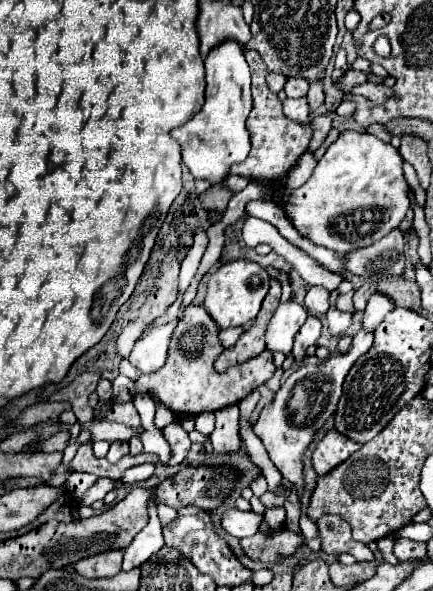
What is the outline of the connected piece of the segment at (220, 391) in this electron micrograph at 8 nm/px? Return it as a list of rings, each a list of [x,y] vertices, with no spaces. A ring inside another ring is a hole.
[[[190,304],[172,332],[168,360],[164,368],[160,368],[160,372],[142,374],[137,392],[143,394],[147,390],[154,390],[160,402],[164,402],[170,410],[180,414],[198,414],[204,410],[216,412],[224,406],[232,406],[244,400],[254,388],[262,386],[266,380],[274,376],[276,366],[274,366],[270,350],[264,350],[256,358],[236,366],[234,370],[226,374],[216,374],[214,360],[224,350],[218,338],[220,328],[216,326],[218,324],[212,320],[212,316],[208,316],[208,312],[202,306]]]

